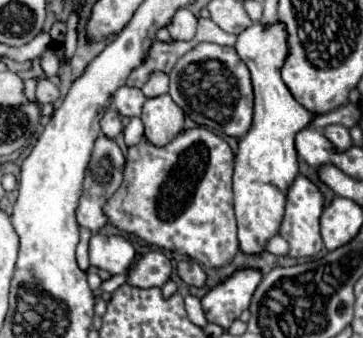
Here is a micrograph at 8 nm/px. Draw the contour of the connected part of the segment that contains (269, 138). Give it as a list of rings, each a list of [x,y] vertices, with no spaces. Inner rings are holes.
[[[281,21],[271,25],[253,23],[235,43],[237,55],[251,71],[255,89],[253,125],[239,141],[234,159],[233,193],[234,213],[239,227],[239,243],[245,253],[261,253],[267,239],[277,235],[285,211],[285,195],[293,179],[299,175],[299,161],[295,149],[295,135],[309,127],[315,113],[295,101],[281,79],[281,67],[289,55],[287,27]]]

